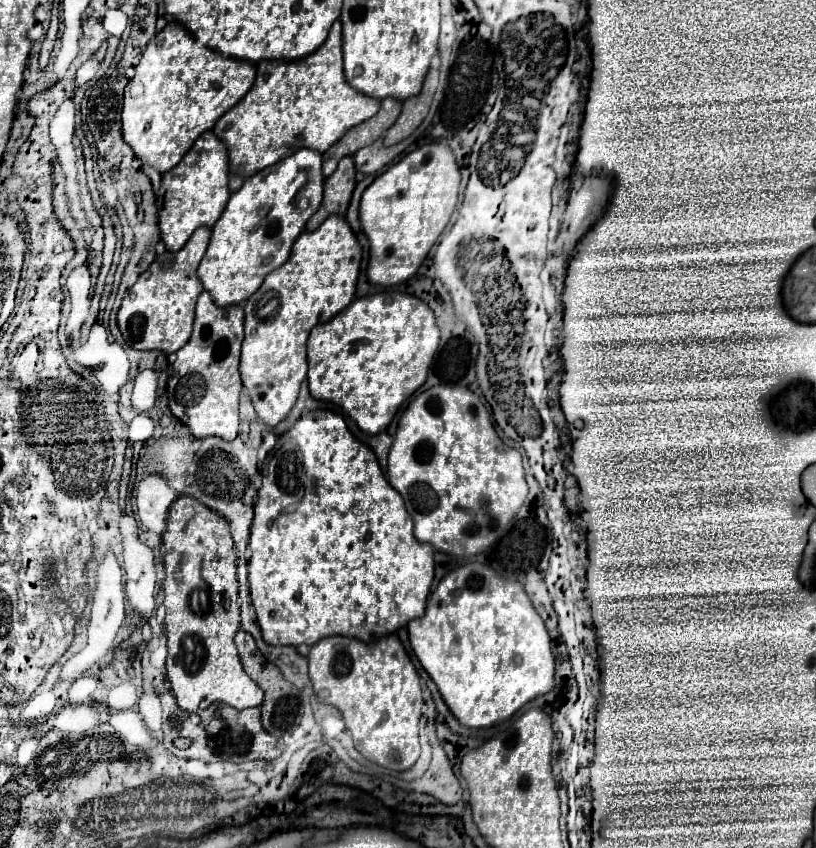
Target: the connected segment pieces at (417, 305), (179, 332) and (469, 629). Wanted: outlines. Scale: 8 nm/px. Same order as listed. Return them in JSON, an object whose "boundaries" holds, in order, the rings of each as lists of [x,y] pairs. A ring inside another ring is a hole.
{"boundaries":[[[[385,290],[357,298],[309,334],[307,382],[311,396],[341,406],[363,432],[379,434],[389,426],[401,404],[423,386],[437,346],[435,314],[417,296]]],[[[197,228],[181,250],[163,252],[157,256],[157,260],[131,286],[117,312],[119,330],[131,348],[173,354],[189,340],[193,330],[195,302],[203,292],[201,280],[197,278],[197,266],[209,246],[209,236],[211,228]]],[[[467,562],[451,570],[431,592],[425,616],[409,622],[409,642],[421,666],[437,684],[455,718],[469,728],[489,728],[513,716],[523,704],[553,688],[551,638],[535,612],[523,584],[497,574],[481,562]]]]}

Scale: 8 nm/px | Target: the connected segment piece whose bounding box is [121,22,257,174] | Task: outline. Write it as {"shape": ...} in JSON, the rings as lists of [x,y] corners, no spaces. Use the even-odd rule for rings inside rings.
{"shape":[[[169,22],[147,46],[141,56],[141,62],[135,68],[135,76],[129,80],[125,88],[123,100],[123,138],[133,148],[135,156],[143,162],[149,162],[161,174],[179,164],[185,152],[193,146],[193,142],[207,130],[215,126],[215,122],[233,108],[253,86],[255,80],[255,64],[239,58],[225,58],[219,52],[201,46],[191,32],[183,28],[179,22]]]}

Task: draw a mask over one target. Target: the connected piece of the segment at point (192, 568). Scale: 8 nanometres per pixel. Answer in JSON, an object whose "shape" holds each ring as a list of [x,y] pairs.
{"shape":[[[179,496],[167,516],[167,530],[163,534],[163,564],[165,564],[165,626],[167,626],[167,680],[171,682],[171,692],[177,698],[177,704],[183,710],[203,712],[213,702],[225,702],[237,710],[259,706],[263,702],[263,690],[245,674],[237,648],[235,634],[241,628],[239,624],[239,606],[237,606],[237,574],[235,574],[235,552],[233,538],[229,532],[227,520],[215,510],[197,502],[191,496]]]}

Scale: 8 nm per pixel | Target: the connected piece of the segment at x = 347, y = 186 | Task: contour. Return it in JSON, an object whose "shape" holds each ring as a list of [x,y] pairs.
{"shape":[[[345,156],[345,158],[339,160],[337,170],[329,178],[325,178],[323,204],[315,212],[315,216],[307,222],[305,230],[319,228],[319,224],[331,214],[345,216],[353,188],[355,188],[355,162],[353,162],[351,156]]]}

